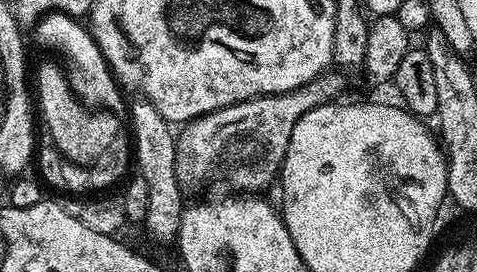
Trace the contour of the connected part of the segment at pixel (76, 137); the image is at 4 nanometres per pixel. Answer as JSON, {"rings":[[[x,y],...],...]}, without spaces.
{"rings":[[[44,66],[36,74],[34,98],[38,103],[38,114],[44,117],[44,126],[60,149],[61,159],[76,162],[79,166],[90,166],[100,161],[109,150],[117,145],[120,138],[121,119],[109,112],[89,112],[72,93],[65,71],[56,66]]]}

